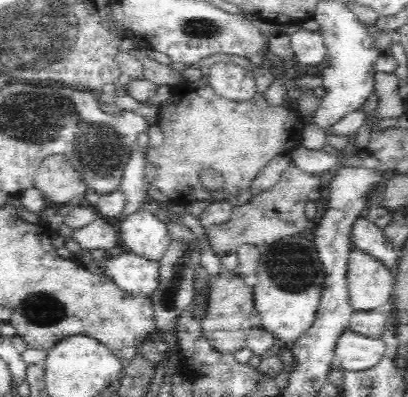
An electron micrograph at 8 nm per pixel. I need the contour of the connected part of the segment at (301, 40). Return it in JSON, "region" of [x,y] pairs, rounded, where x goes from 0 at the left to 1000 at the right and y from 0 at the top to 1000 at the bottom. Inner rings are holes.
{"region":[[[738,68],[713,88],[721,146],[748,166],[777,166],[801,146],[792,91]]]}

